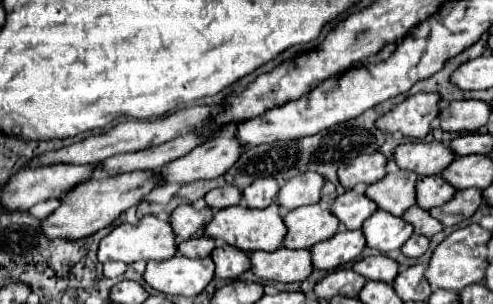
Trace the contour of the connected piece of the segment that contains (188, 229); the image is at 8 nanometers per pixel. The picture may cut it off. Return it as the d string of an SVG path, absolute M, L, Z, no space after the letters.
M183 204L173 210L169 222L171 222L171 228L175 230L177 242L181 242L193 236L201 236L203 228L207 226L207 222L211 222L211 218L213 218L213 212L209 208L197 210L191 204Z

